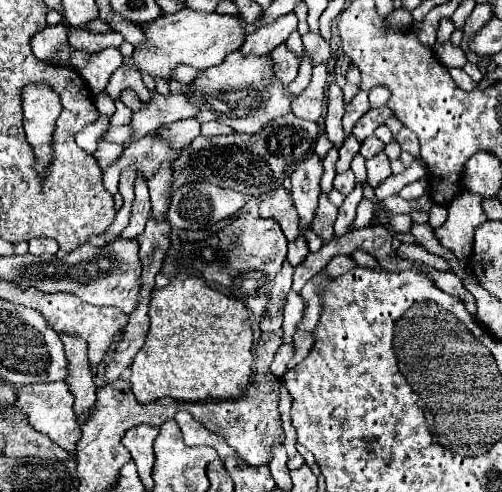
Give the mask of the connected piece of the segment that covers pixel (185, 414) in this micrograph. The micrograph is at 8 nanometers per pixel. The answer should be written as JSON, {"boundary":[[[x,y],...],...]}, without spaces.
{"boundary":[[[179,411],[179,413],[175,415],[175,421],[177,421],[179,427],[181,427],[185,445],[189,445],[189,447],[193,447],[193,445],[209,445],[209,447],[213,447],[213,449],[217,451],[219,459],[225,461],[227,457],[233,457],[239,465],[243,463],[243,461],[235,455],[233,447],[229,447],[229,445],[225,443],[225,439],[221,439],[221,435],[209,433],[209,429],[205,429],[201,423],[197,423],[197,421],[189,415],[189,411]]]}

